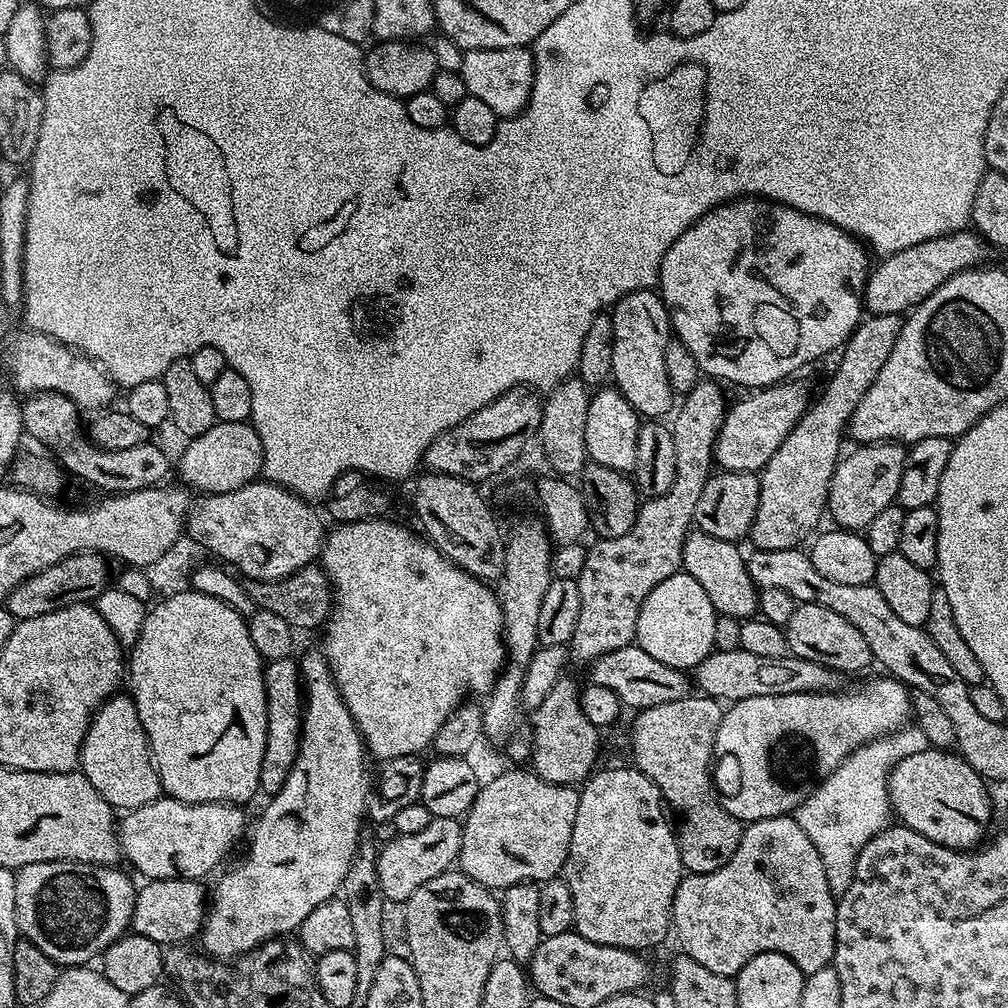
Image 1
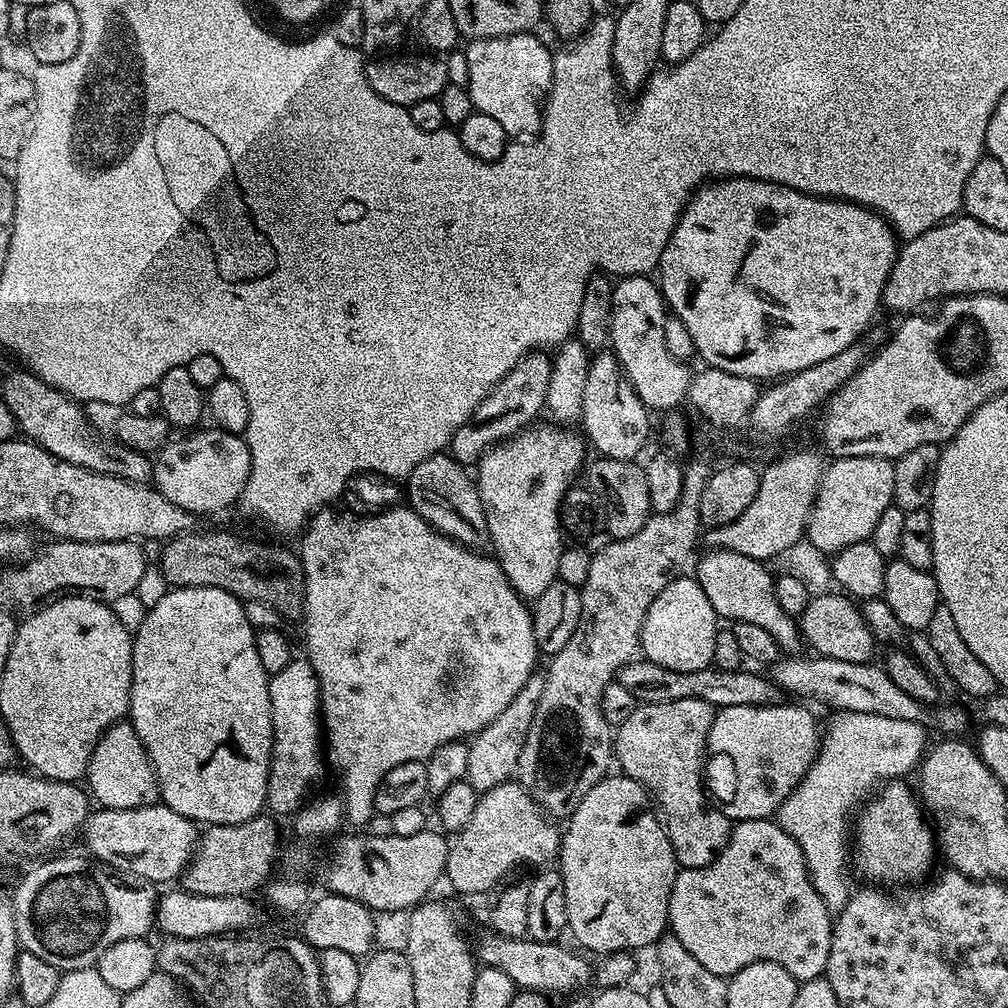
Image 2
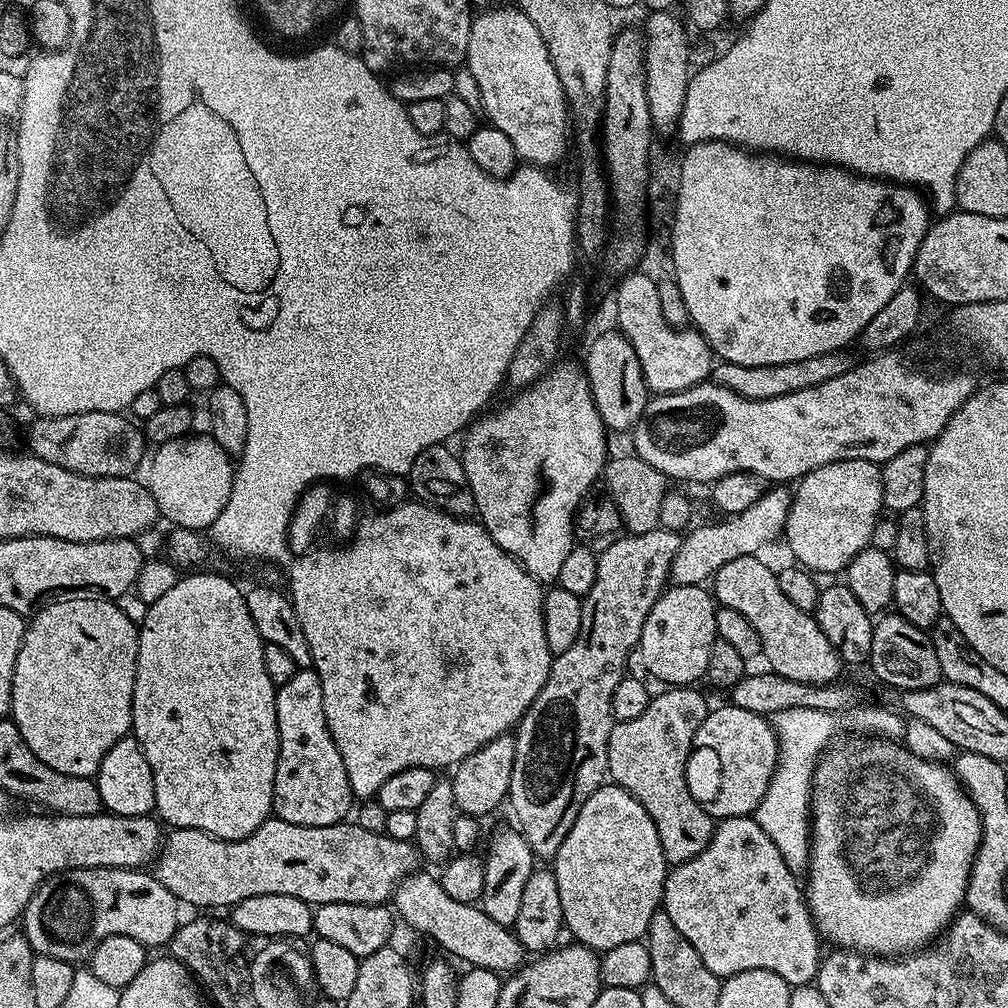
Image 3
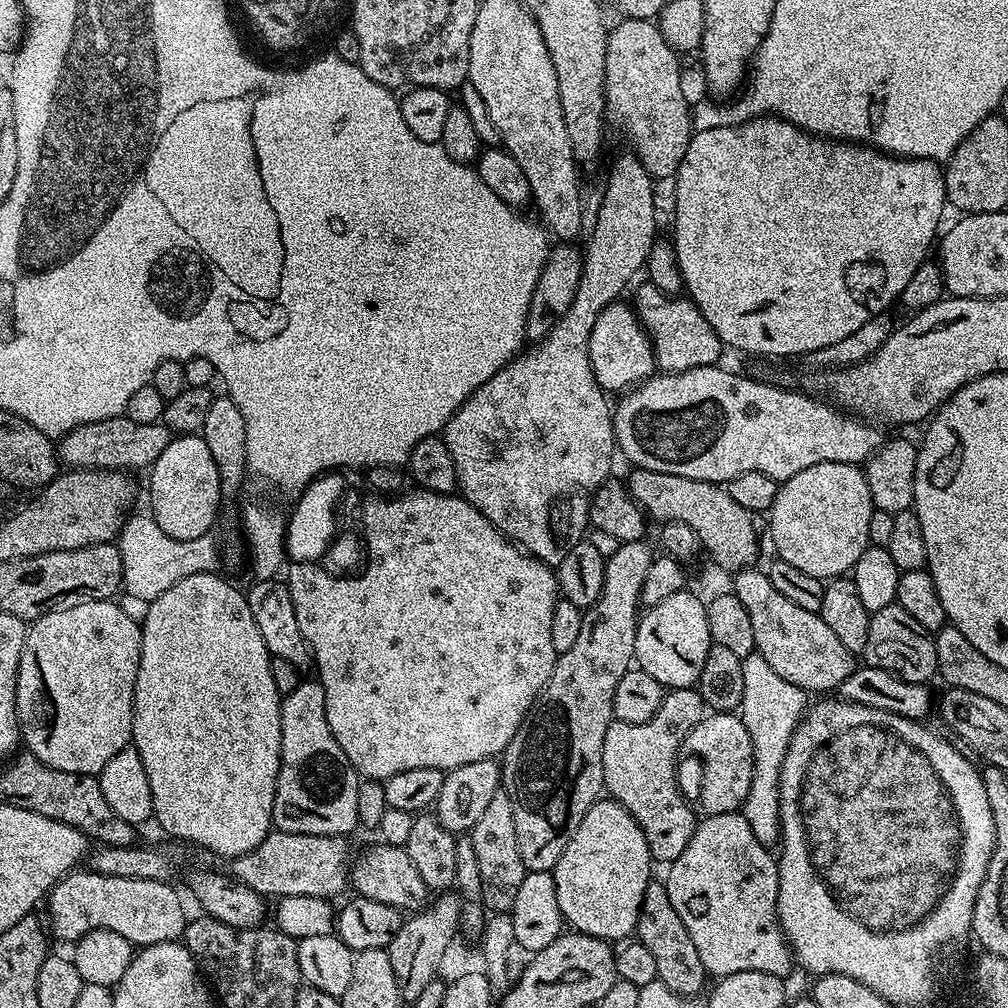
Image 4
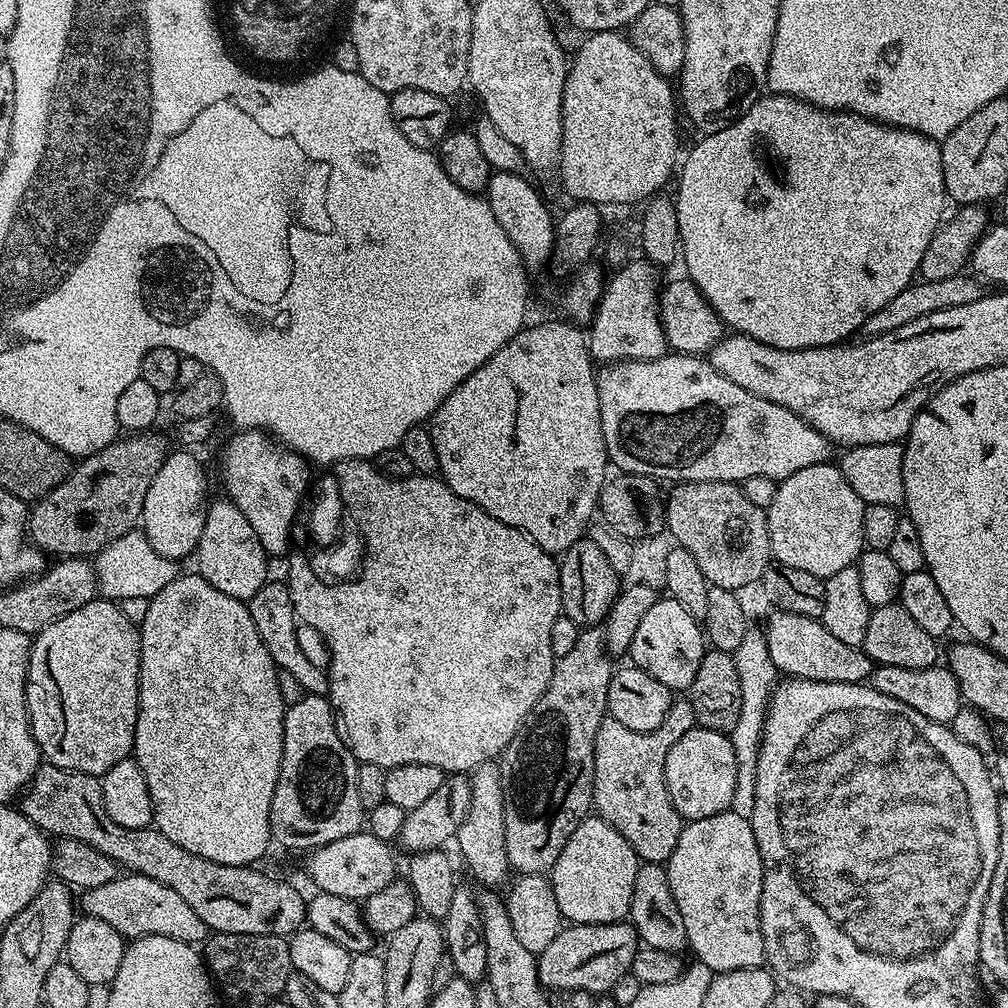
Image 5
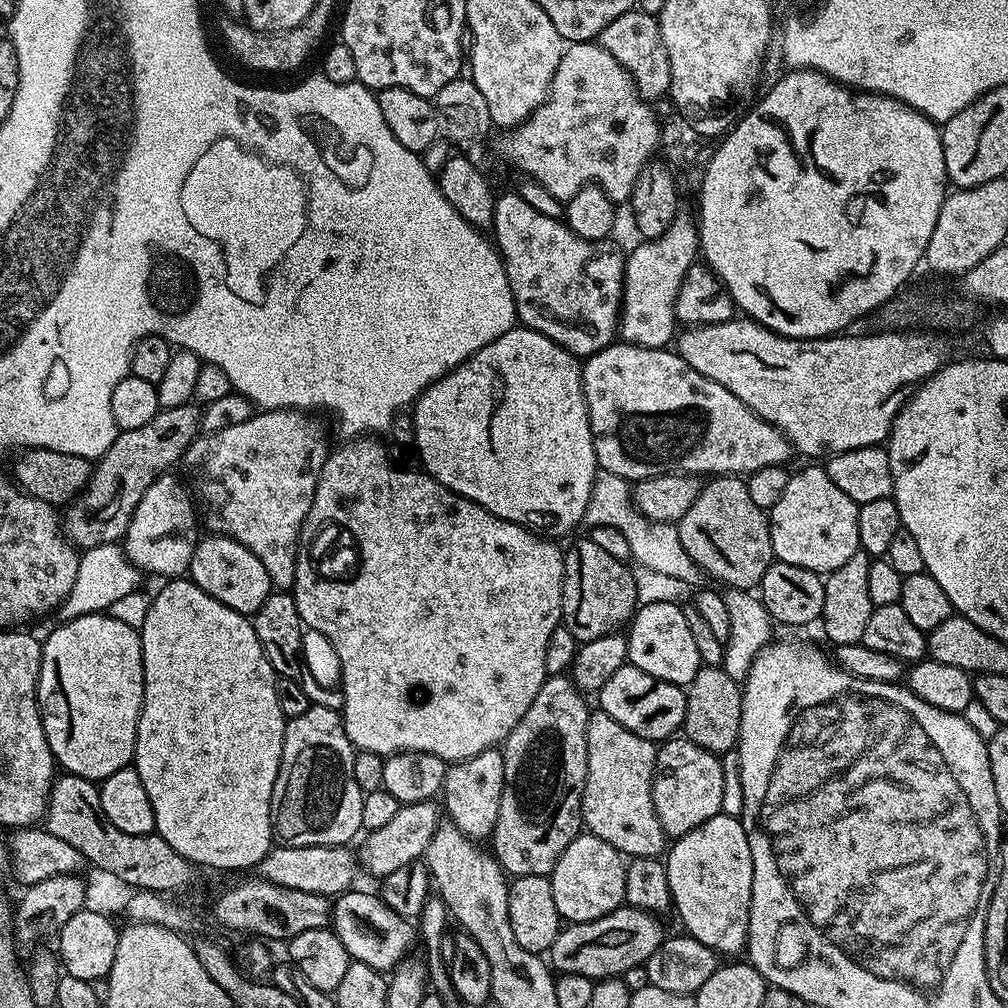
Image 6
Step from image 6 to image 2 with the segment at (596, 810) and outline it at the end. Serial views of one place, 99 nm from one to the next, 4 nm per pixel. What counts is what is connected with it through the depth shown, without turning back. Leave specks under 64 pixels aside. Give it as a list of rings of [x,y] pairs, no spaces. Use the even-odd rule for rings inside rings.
[[[698,698],[640,704],[614,732],[615,763],[618,768],[620,764],[623,775],[642,785],[658,805],[680,868],[701,868],[714,862],[732,833],[733,821],[706,795],[704,765],[710,726],[716,714],[717,709],[710,702]]]

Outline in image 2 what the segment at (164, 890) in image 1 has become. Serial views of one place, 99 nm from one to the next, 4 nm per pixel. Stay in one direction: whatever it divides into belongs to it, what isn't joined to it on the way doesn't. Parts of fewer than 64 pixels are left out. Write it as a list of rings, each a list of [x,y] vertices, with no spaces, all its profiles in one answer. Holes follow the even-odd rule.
[[[177,890],[159,897],[156,905],[155,927],[164,931],[165,937],[206,938],[240,934],[243,928],[252,928],[260,920],[260,908],[248,896],[207,896]]]

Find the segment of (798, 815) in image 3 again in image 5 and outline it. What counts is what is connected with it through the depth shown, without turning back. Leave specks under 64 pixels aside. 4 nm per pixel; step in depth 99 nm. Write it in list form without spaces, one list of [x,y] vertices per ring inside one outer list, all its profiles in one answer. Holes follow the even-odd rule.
[[[749,627],[746,638],[742,638],[742,646],[738,646],[738,650],[734,653],[734,666],[738,670],[738,682],[742,686],[742,710],[738,714],[738,722],[730,733],[734,758],[738,762],[738,782],[734,786],[731,811],[751,817],[754,810],[756,763],[760,753],[760,739],[764,737],[764,718],[768,714],[768,702],[772,699],[772,690],[778,683],[777,670],[772,665],[766,638],[759,627]]]

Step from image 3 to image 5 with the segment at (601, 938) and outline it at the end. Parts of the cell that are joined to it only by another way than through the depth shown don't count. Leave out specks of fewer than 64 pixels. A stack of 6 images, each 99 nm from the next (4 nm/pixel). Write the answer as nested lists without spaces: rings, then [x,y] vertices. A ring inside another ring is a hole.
[[[589,814],[570,834],[550,879],[554,898],[558,898],[560,915],[572,924],[618,924],[628,916],[630,898],[634,894],[634,874],[642,861],[634,846],[601,816]]]

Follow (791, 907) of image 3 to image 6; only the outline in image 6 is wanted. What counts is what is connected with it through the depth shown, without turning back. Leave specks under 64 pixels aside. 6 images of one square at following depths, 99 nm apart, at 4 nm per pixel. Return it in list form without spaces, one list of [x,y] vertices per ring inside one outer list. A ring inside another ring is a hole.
[[[721,814],[702,822],[702,826],[694,826],[694,830],[685,836],[675,837],[673,844],[676,845],[673,848],[671,845],[666,852],[668,881],[672,908],[684,923],[683,931],[721,957],[732,958],[735,952],[743,953],[748,946],[750,902],[754,886],[754,862],[750,858],[750,842],[746,838],[744,823],[737,817]]]

